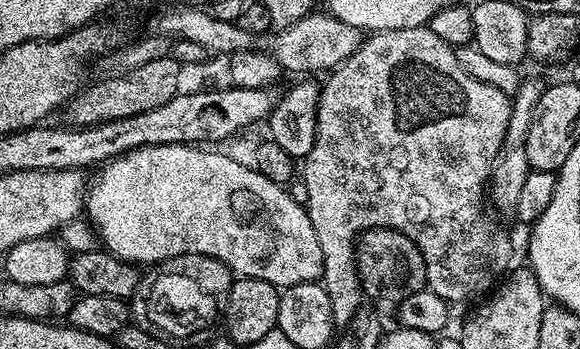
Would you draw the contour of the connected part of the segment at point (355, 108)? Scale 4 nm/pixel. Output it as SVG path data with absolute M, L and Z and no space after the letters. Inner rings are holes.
M427 26L371 33L361 43L358 51L340 63L328 78L328 81L323 81L320 89L314 146L310 146L310 154L302 160L302 176L304 172L302 203L308 209L310 226L314 226L314 234L318 234L318 246L322 246L320 280L330 298L333 325L337 329L346 327L359 314L360 307L366 304L364 289L360 287L356 269L356 237L367 228L393 228L414 241L418 250L422 250L422 258L426 262L427 287L447 302L453 305L460 304L463 300L472 300L475 296L483 297L491 293L501 277L509 271L508 263L512 260L511 238L504 232L491 232L488 229L488 220L484 217L488 175L492 173L492 163L502 146L502 138L506 138L506 122L510 122L512 113L510 97L502 94L502 90L494 90L494 86L486 86L486 82L478 82L478 78L470 78L470 74L466 74L466 70L458 66L455 47L442 42L442 38L438 38L438 34L434 34L434 30L430 30Z

